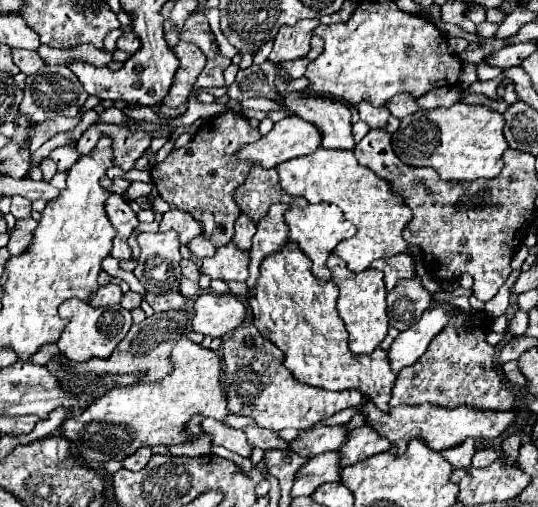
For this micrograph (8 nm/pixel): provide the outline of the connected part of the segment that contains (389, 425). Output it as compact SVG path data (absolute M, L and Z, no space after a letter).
M368 401L362 413L368 417L368 425L374 427L376 431L384 433L400 455L406 451L410 439L414 439L414 437L424 439L430 449L442 451L442 449L458 447L466 439L492 441L492 439L500 437L516 421L516 409L512 409L512 411L478 411L478 409L466 407L466 405L460 405L454 409L444 409L444 407L438 407L432 403L422 403L422 405L414 405L414 407L400 405L400 407L390 409L390 413L384 413L372 401Z

